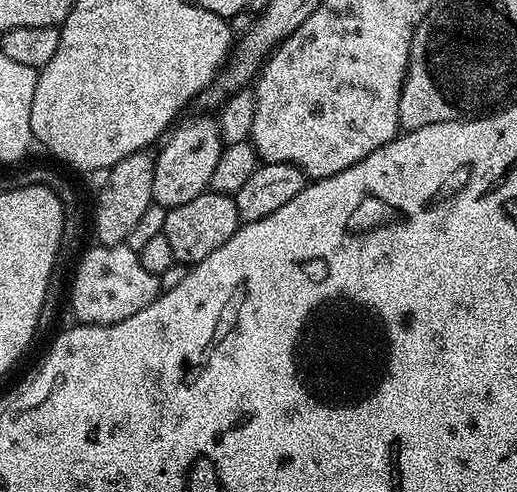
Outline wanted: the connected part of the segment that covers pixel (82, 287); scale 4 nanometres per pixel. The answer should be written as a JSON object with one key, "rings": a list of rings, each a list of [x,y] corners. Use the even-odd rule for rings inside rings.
{"rings":[[[93,244],[93,249],[88,249],[80,257],[76,265],[76,274],[72,277],[72,313],[75,320],[81,325],[113,325],[122,323],[122,319],[130,319],[130,315],[138,315],[142,307],[146,307],[155,297],[159,297],[162,290],[160,278],[150,275],[146,267],[142,267],[140,254],[131,249],[128,244],[101,245]]]}

